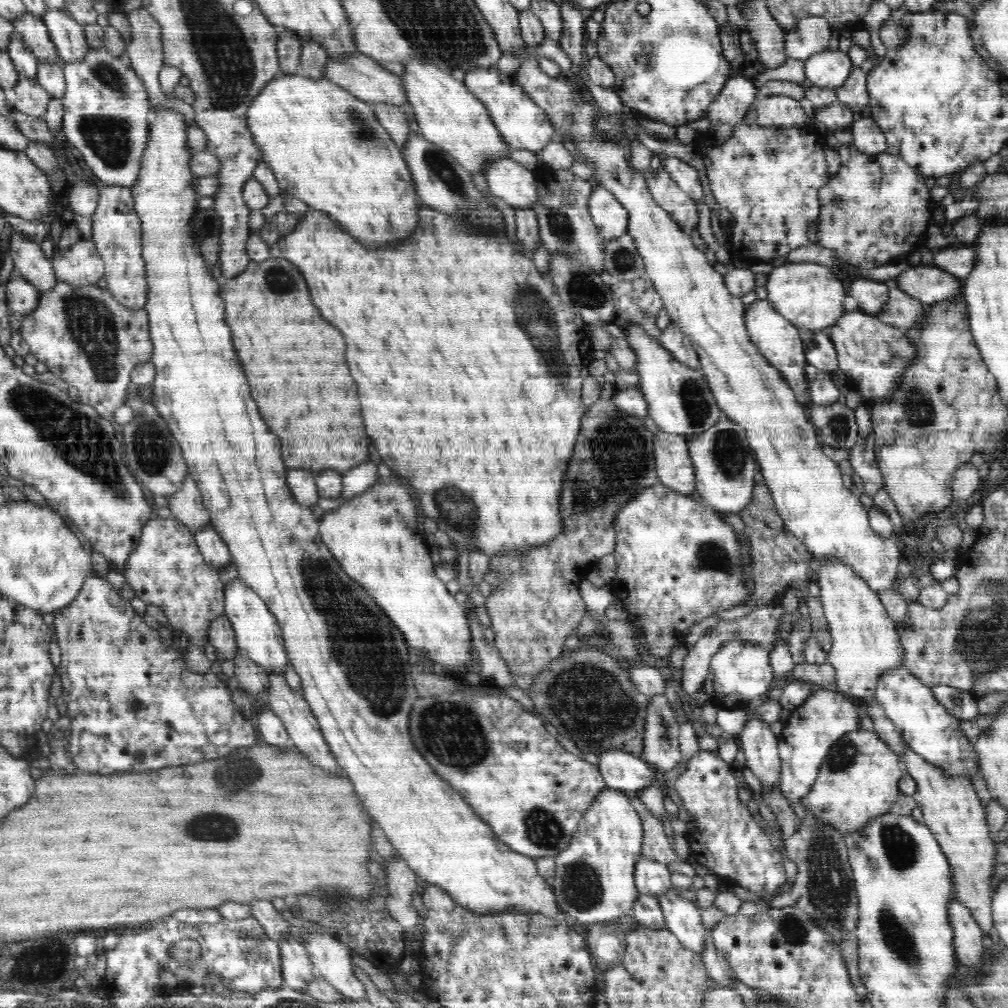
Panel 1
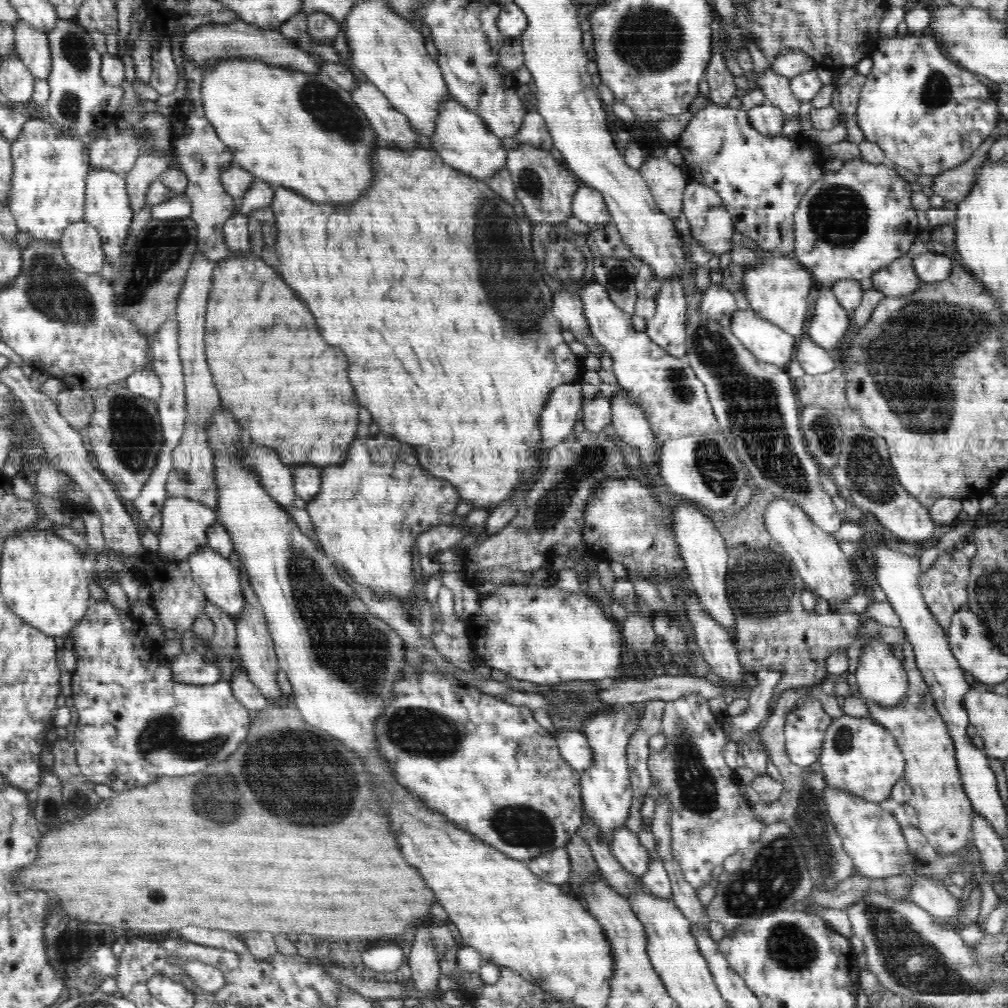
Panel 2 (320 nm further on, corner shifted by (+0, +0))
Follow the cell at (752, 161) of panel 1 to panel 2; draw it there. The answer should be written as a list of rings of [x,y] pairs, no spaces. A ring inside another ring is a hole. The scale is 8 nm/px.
[[[710,102],[693,115],[676,141],[690,179],[710,186],[720,196],[724,207],[730,212],[736,233],[750,238],[763,251],[774,255],[791,255],[795,251],[794,214],[806,192],[825,173],[826,161],[812,140],[802,135],[794,138],[782,134],[763,135],[752,128],[746,111]]]

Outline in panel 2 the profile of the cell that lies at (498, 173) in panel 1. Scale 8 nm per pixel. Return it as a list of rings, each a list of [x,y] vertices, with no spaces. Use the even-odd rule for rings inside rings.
[[[448,95],[439,106],[438,116],[435,118],[435,129],[432,135],[428,136],[430,148],[437,152],[438,156],[453,169],[461,169],[463,173],[477,179],[488,180],[496,171],[505,168],[508,149],[504,148],[501,138],[496,136],[484,124],[484,121],[468,108],[462,106],[454,97]]]

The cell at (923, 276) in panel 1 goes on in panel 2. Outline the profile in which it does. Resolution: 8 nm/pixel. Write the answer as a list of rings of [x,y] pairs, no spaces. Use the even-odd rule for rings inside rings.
[[[906,256],[878,270],[871,278],[873,288],[882,291],[886,297],[910,294],[923,284],[914,271],[913,260]]]

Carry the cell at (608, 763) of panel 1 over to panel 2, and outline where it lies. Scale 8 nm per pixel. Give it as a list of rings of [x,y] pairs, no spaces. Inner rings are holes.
[[[556,730],[553,734],[561,757],[574,769],[586,770],[593,761],[588,740],[578,730]]]

